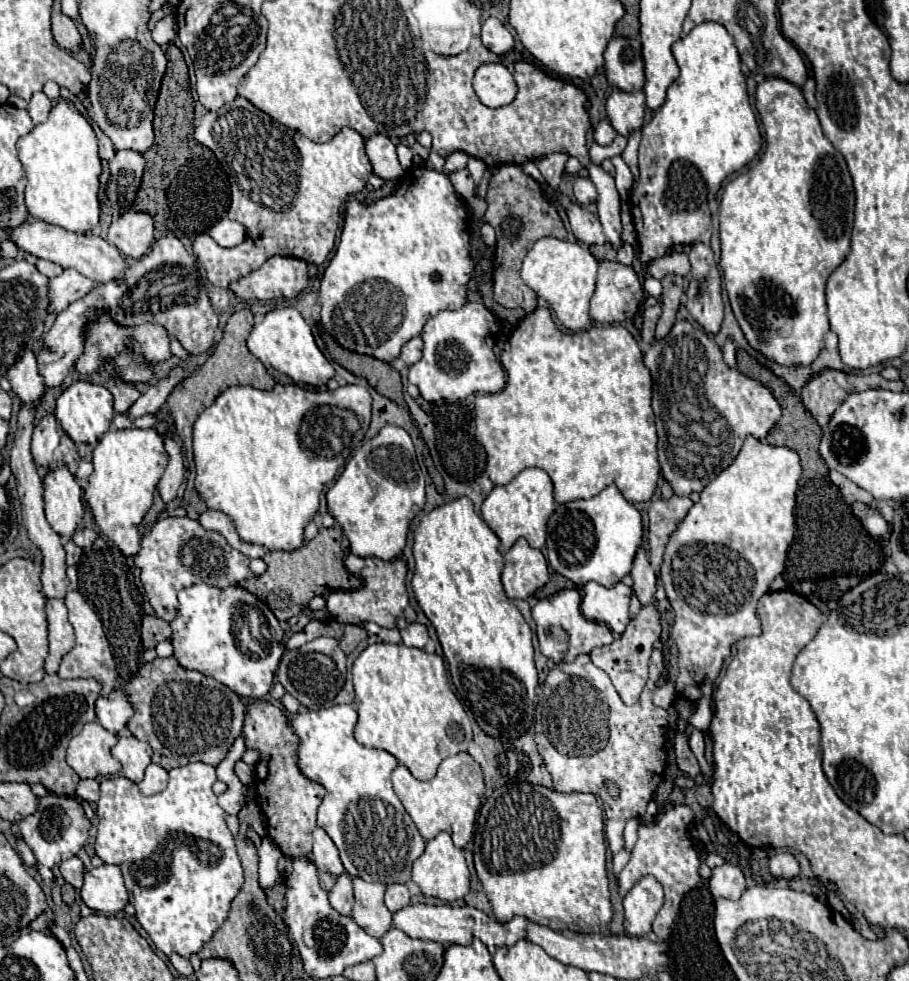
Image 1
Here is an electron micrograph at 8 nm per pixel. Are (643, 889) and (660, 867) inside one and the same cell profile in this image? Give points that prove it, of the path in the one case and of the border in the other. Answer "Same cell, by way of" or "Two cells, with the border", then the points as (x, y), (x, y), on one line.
Two cells, with the border (625, 896), (628, 890), (635, 884), (635, 881), (647, 875), (656, 877), (656, 880), (662, 884), (665, 894)

